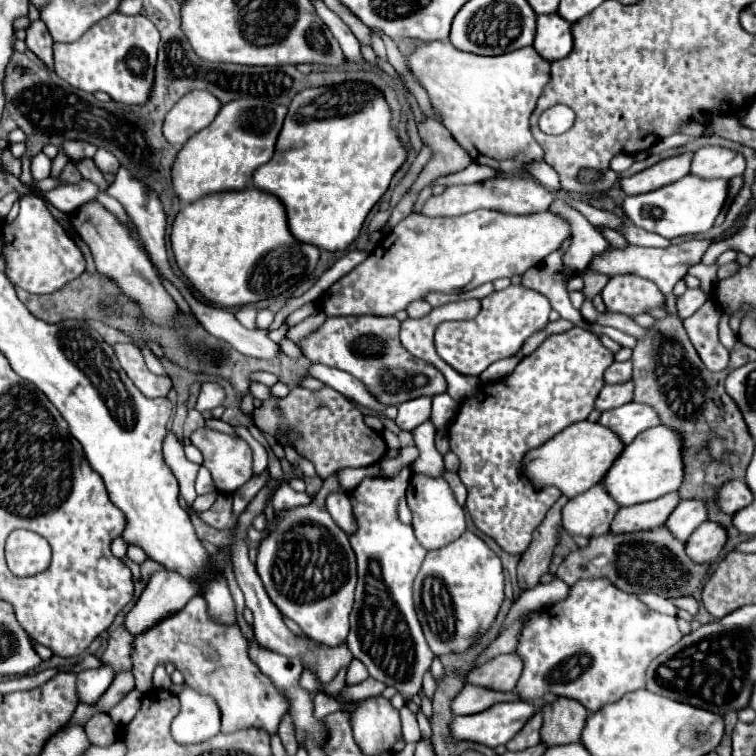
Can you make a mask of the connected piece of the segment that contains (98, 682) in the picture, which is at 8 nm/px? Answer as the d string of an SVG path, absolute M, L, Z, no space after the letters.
M101 665L97 669L81 671L77 675L77 697L79 697L79 703L95 705L99 701L99 697L103 695L103 691L107 691L107 687L111 685L113 677L115 677L115 671L113 671L111 665Z

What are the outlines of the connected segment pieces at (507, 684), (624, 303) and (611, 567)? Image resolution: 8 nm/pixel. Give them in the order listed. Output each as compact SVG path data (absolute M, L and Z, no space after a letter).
M517 653L513 655L497 655L481 667L473 669L467 677L467 683L477 683L487 689L497 691L513 691L523 671L523 661Z
M617 275L603 289L603 301L609 313L639 315L653 307L665 307L665 297L653 281L637 275Z
M667 527L637 533L605 533L589 539L589 545L565 557L557 569L557 577L573 585L585 577L609 577L619 589L629 593L655 593L665 599L693 595L701 589L711 563L697 565L685 553L685 543L675 539Z

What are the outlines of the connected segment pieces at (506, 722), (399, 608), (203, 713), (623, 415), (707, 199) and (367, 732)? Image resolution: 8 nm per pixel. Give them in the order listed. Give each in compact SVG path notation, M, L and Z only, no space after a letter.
M523 701L497 703L485 713L455 717L451 731L459 739L469 739L487 747L497 747L511 741L535 715L535 711L537 709L531 703Z
M405 467L395 479L367 477L349 493L359 525L357 533L351 535L359 581L351 611L351 631L347 637L347 647L353 657L367 667L373 679L387 687L395 687L405 703L421 691L423 675L435 659L413 609L413 577L417 575L427 551L417 541L413 527L403 525L395 513L399 499L407 491L407 481L409 467Z
M185 689L181 695L181 711L171 725L171 733L179 743L197 743L211 739L221 729L221 711L213 697Z
M625 403L617 409L609 409L601 415L599 419L601 425L613 429L623 443L633 441L639 433L643 433L645 429L657 427L659 425L659 415L655 413L653 407L645 405L645 403Z
M685 175L683 179L669 183L657 191L625 197L623 211L627 219L647 231L653 231L657 235L663 235L667 239L681 237L681 235L693 235L693 233L705 233L713 227L715 217L725 205L727 199L729 181L727 179L703 179L695 175Z
M383 697L363 699L351 713L351 725L365 755L377 755L383 749L393 751L393 741L401 737L399 711Z

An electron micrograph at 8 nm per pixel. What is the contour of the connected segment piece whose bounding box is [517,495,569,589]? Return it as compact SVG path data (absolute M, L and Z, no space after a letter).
M561 495L557 503L549 509L547 517L539 525L539 529L533 533L533 541L527 547L527 551L519 559L517 567L517 579L521 589L535 587L539 583L539 577L549 571L551 555L557 545L557 539L561 535L561 509L569 501L569 497Z

